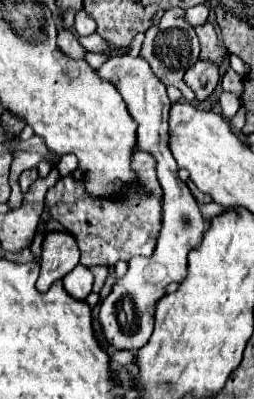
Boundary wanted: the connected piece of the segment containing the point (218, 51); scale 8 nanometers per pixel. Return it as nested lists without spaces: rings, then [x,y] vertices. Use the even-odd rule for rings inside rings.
[[[212,23],[196,27],[196,35],[200,37],[200,45],[202,45],[202,51],[200,51],[202,61],[210,61],[210,63],[220,67],[230,57],[230,53],[222,45],[222,41],[220,41]]]

